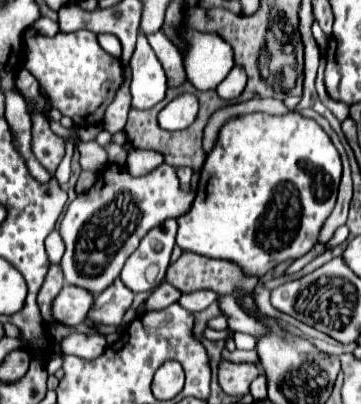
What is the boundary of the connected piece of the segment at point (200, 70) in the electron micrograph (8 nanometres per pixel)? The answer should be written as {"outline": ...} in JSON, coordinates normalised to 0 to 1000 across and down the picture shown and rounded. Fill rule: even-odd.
{"outline":[[[507,69],[501,84],[524,109],[512,139],[512,178],[551,228],[596,223],[651,163],[645,119],[607,89]]]}

